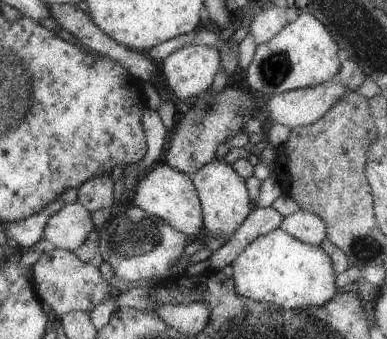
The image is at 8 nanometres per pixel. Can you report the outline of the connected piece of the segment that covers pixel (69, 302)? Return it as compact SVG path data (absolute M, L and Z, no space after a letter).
M66 249L43 251L40 258L31 265L31 270L41 304L59 316L70 312L91 312L98 303L106 301L116 292L102 279L95 265L84 263L74 252Z

